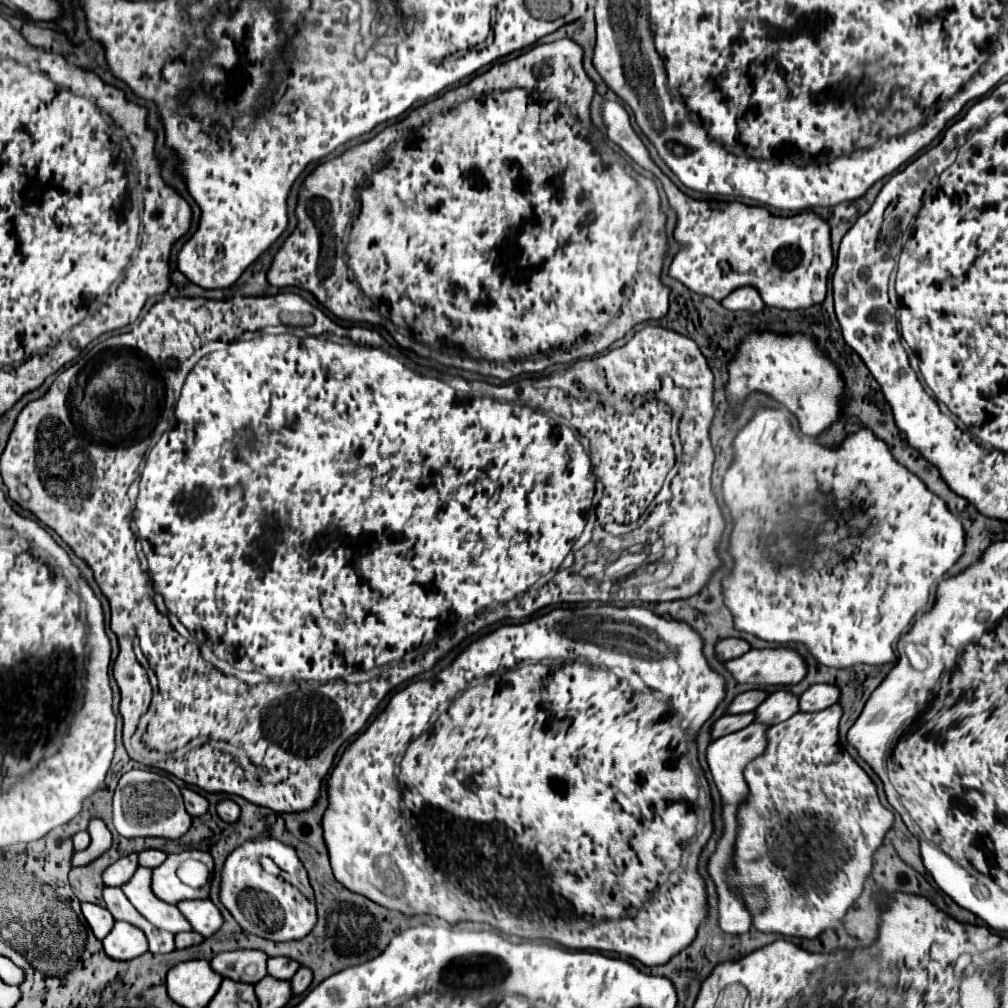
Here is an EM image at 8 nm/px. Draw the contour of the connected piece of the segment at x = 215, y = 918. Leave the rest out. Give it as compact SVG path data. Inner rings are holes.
M201 899L199 901L181 901L177 907L187 917L191 927L197 933L201 933L203 937L211 937L223 925L221 911L209 899L203 899L203 901Z

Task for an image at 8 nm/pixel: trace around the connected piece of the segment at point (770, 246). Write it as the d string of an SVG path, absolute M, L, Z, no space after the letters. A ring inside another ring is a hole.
M603 101L603 121L607 125L607 137L663 183L667 199L677 211L675 239L683 249L675 255L669 267L673 279L679 279L691 291L709 295L717 301L723 301L737 287L751 285L761 293L767 307L793 311L823 303L827 275L833 265L831 229L825 219L813 211L783 217L771 215L761 205L693 199L679 191L677 185L653 163L647 147L633 131L627 111L619 103Z

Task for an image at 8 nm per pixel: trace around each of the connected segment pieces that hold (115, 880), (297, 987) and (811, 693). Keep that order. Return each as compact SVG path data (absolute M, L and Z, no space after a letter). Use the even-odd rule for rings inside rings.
M131 853L127 857L121 857L117 863L109 865L105 869L103 881L109 887L121 887L121 885L125 885L133 877L133 873L135 873L137 867L139 867L139 855L137 853Z
M301 967L301 969L295 973L295 977L291 979L293 993L295 993L295 995L301 995L301 993L311 985L311 981L313 981L313 973L311 973L307 967Z
M811 685L801 697L799 707L801 711L823 711L835 703L839 703L839 687L835 685Z

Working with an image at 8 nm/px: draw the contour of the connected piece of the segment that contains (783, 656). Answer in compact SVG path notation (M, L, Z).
M791 647L751 649L725 665L739 683L795 685L807 675L805 659Z

